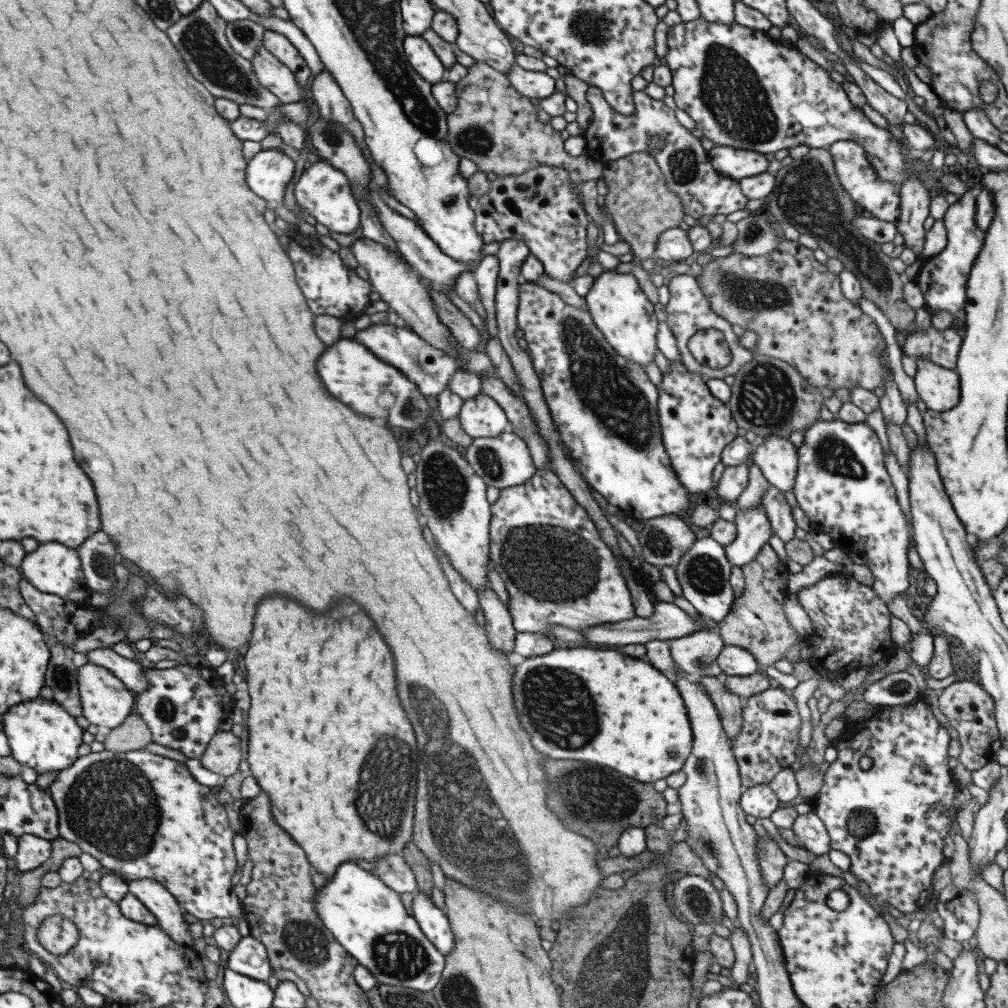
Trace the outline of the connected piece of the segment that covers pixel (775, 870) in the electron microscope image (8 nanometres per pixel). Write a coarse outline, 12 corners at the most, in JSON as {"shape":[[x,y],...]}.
{"shape":[[771,837],[756,840],[759,873],[771,891],[786,857]]}

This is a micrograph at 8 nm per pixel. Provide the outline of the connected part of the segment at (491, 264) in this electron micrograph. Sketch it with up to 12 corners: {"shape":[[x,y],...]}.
{"shape":[[485,255],[471,270],[485,310],[488,338],[497,334],[494,292],[495,255]]}

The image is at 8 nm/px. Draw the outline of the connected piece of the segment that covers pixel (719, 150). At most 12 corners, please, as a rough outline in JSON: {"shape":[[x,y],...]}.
{"shape":[[714,145],[714,172],[736,181],[766,171],[764,154]]}

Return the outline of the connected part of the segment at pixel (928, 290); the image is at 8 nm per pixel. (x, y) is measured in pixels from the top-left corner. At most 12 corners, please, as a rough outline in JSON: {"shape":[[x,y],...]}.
{"shape":[[970,191],[946,208],[946,245],[912,281],[932,316],[964,326],[965,287],[984,231]]}

